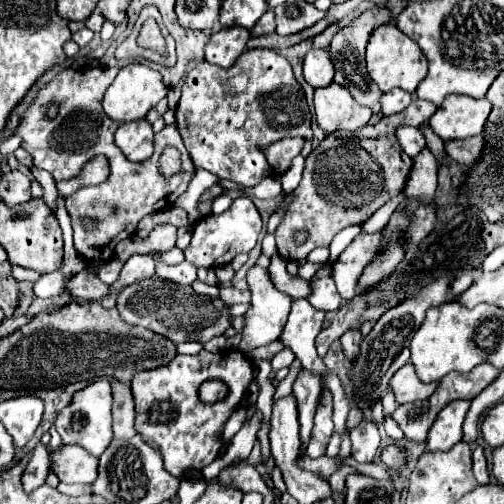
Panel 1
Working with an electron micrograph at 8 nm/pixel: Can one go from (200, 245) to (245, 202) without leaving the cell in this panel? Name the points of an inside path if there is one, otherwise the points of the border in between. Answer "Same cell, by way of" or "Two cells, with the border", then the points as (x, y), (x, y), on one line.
Same cell, by way of (222, 235)

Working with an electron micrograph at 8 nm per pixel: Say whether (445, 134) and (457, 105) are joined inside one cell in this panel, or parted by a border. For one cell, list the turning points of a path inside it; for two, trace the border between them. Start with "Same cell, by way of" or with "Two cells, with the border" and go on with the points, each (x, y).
Same cell, by way of (453, 120)

